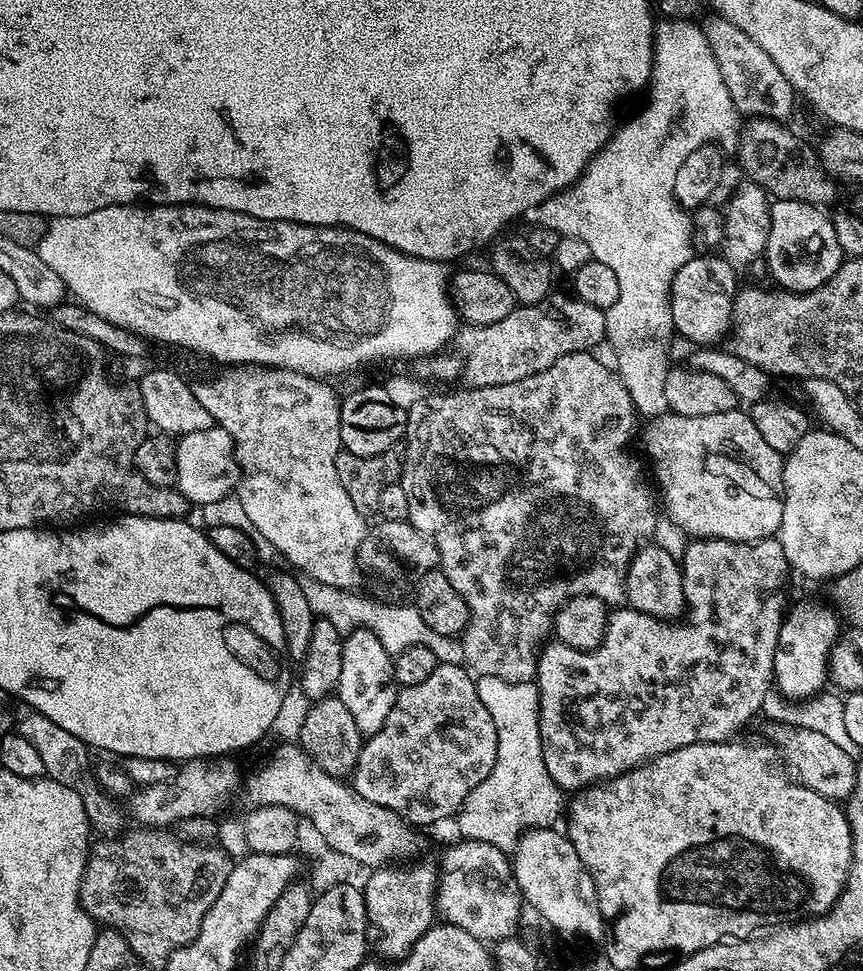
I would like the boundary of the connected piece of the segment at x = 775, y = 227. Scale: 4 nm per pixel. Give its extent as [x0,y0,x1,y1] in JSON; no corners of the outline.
[763,200,842,292]

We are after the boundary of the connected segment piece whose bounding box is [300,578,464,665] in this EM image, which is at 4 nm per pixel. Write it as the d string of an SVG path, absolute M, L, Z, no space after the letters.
M310 578L303 579L300 586L313 615L317 619L333 623L334 628L341 634L347 634L355 628L367 629L375 634L389 655L396 655L402 650L409 649L410 646L424 645L434 654L437 663L459 665L463 663L463 643L457 637L437 634L430 626L426 626L415 605L382 604L370 598L358 596L360 594L351 589L327 586L326 583Z

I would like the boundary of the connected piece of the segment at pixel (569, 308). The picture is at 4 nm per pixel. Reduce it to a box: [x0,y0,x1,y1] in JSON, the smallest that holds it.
[454,294,606,388]

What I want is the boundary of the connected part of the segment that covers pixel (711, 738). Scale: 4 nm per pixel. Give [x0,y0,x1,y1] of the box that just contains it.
[534,538,790,794]

